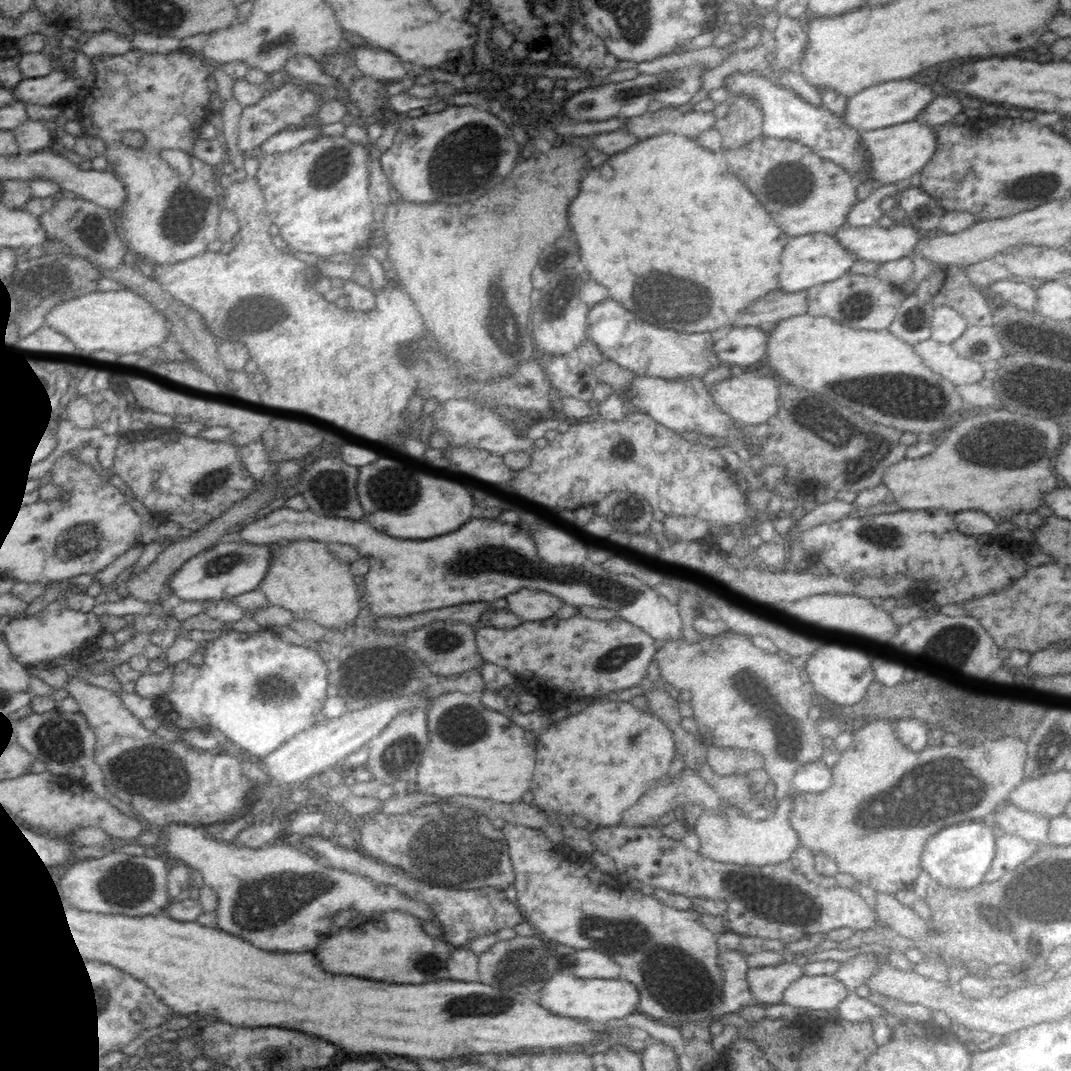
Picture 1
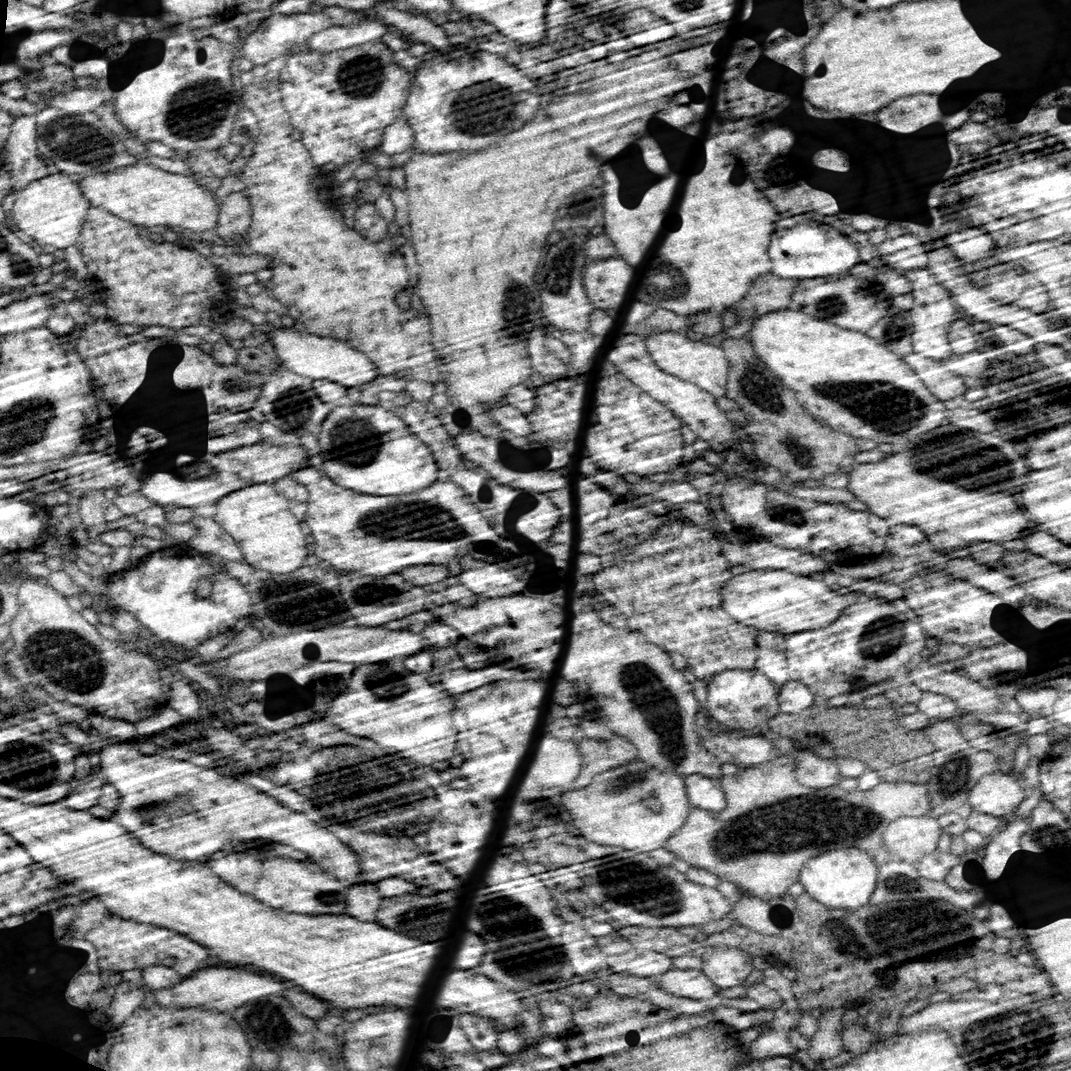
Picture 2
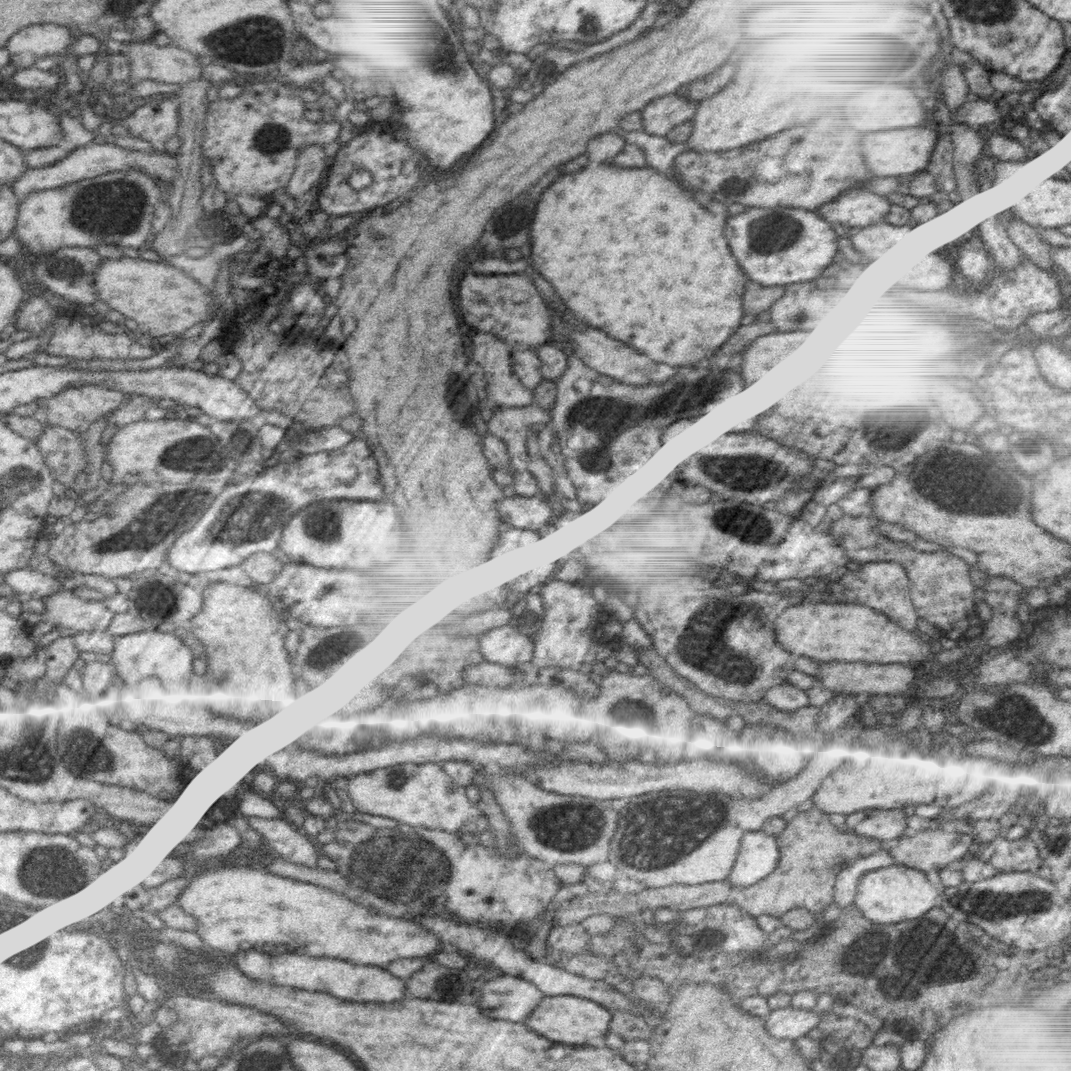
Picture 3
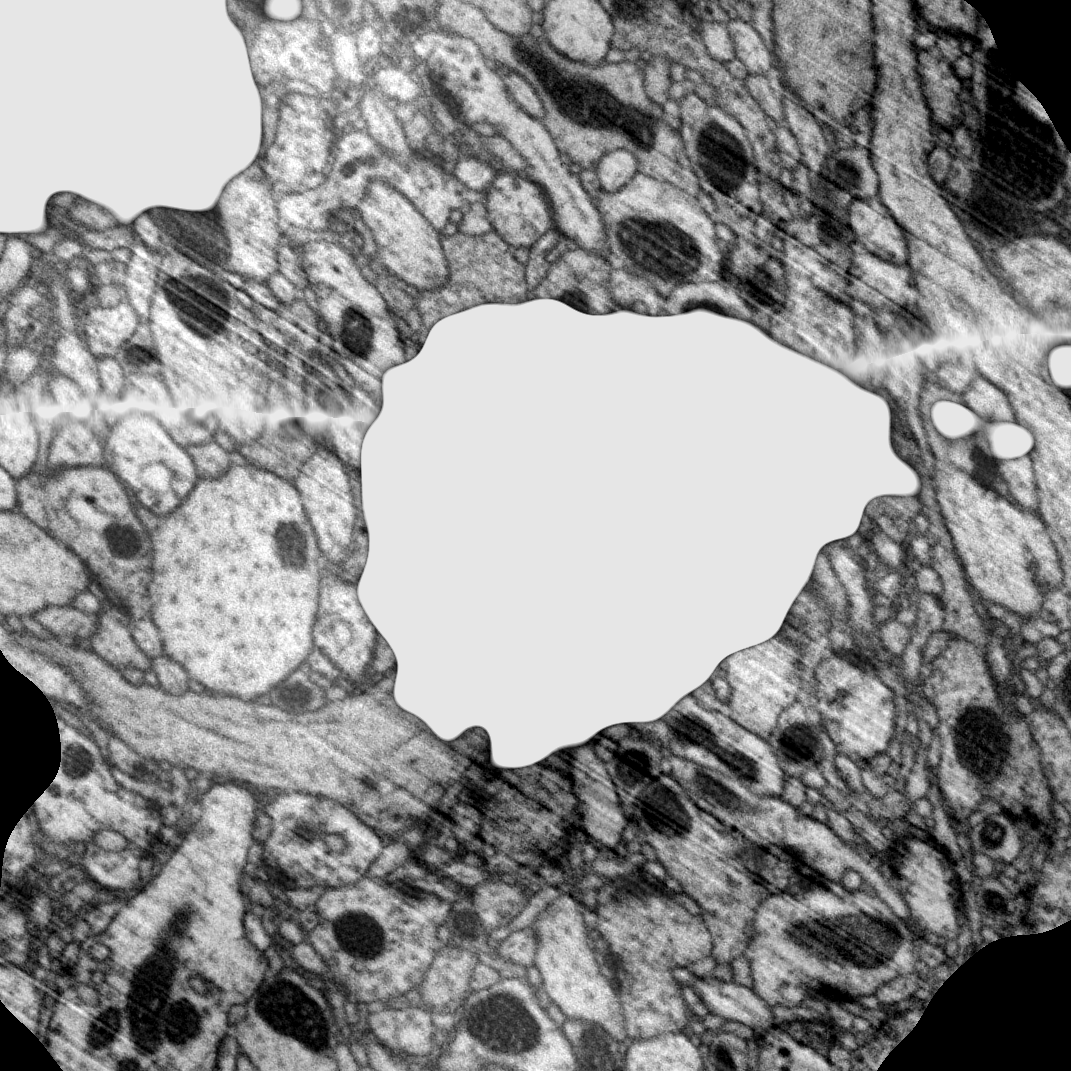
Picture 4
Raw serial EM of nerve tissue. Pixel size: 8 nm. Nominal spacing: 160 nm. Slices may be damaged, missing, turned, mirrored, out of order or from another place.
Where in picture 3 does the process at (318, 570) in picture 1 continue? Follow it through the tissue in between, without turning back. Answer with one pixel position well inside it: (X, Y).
(243, 633)

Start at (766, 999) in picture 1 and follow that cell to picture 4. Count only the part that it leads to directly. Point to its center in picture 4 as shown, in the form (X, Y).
(759, 86)

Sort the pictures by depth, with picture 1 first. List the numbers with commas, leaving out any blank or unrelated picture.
1, 2, 4, 3

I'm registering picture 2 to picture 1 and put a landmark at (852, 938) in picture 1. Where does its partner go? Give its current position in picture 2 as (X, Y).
(714, 940)

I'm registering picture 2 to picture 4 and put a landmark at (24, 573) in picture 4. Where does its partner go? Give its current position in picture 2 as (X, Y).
(838, 79)

